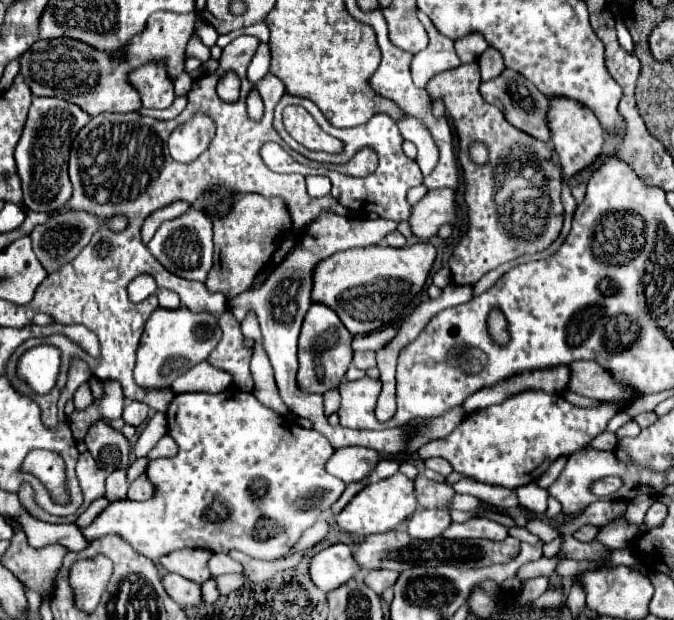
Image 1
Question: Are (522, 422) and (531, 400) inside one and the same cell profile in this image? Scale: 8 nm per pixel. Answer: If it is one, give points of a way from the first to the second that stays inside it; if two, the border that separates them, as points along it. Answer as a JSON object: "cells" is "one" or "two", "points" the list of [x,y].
{"cells":"one","points":[[527,413]]}

